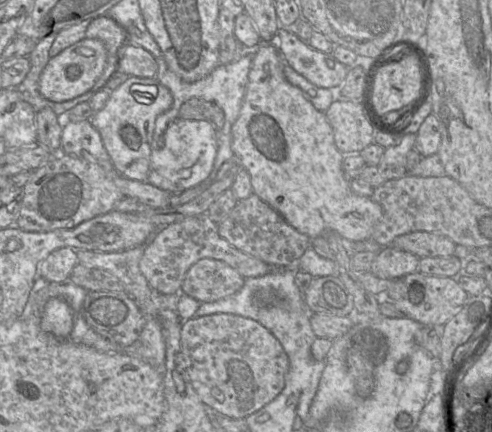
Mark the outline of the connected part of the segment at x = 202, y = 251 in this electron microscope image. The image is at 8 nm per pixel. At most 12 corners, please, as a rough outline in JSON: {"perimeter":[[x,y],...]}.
{"perimeter":[[207,213],[159,228],[139,267],[160,294],[179,294],[203,258],[244,278],[275,267],[232,246]]}

